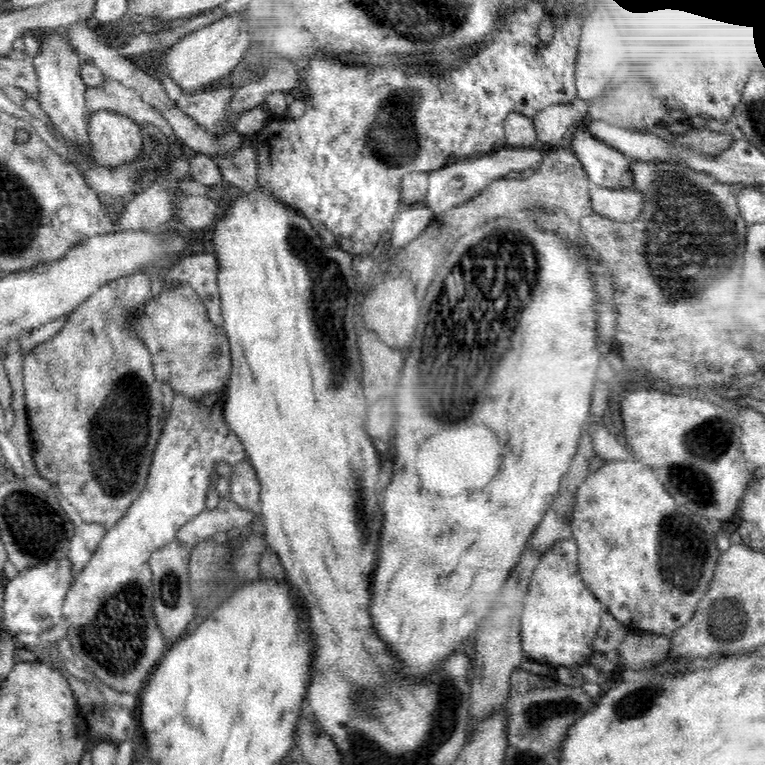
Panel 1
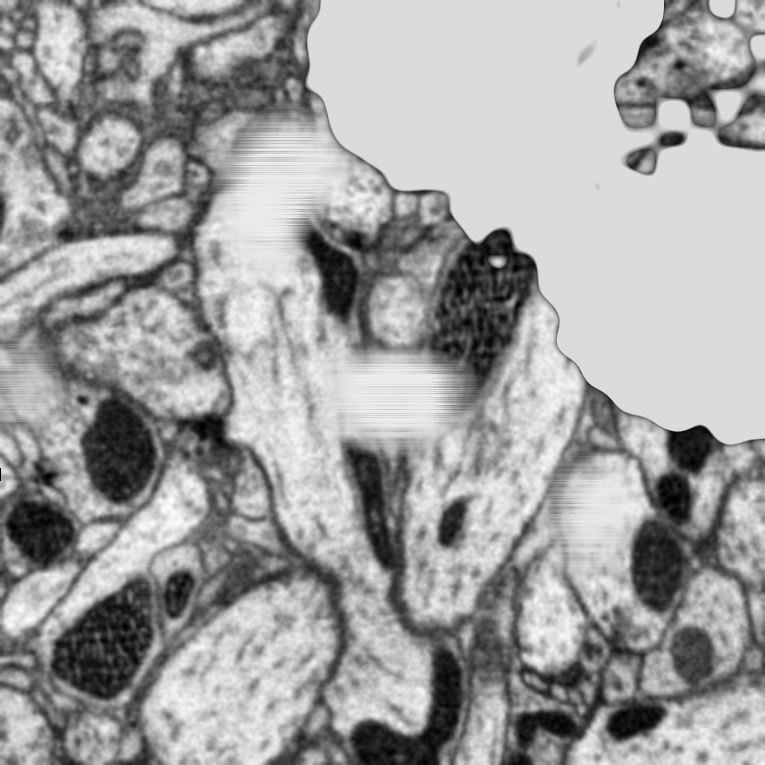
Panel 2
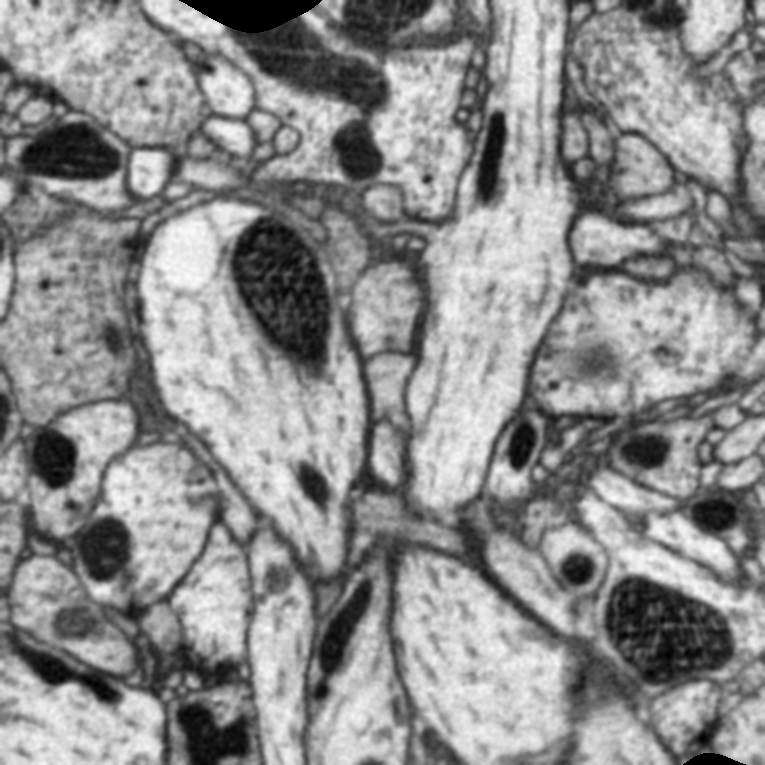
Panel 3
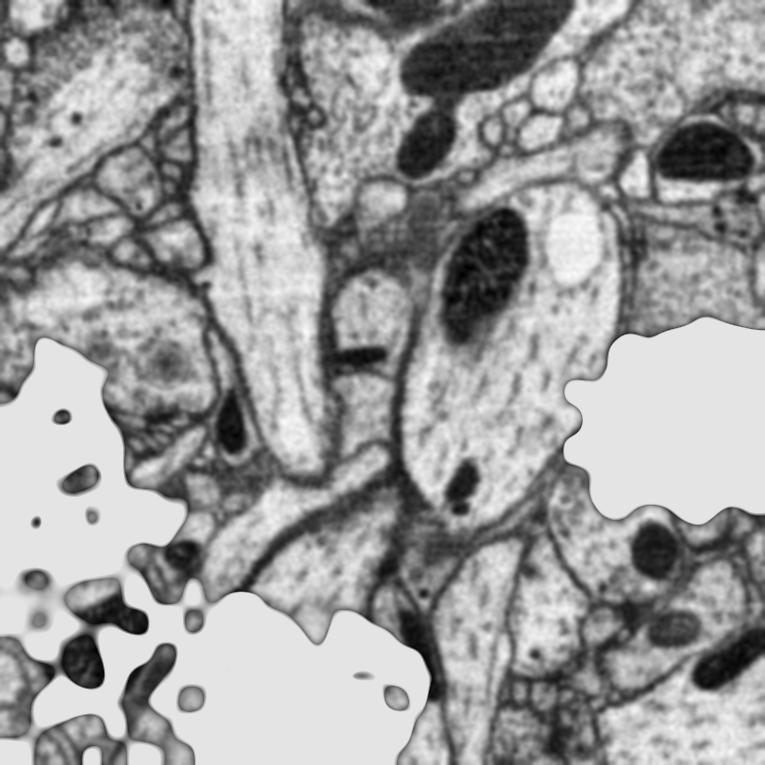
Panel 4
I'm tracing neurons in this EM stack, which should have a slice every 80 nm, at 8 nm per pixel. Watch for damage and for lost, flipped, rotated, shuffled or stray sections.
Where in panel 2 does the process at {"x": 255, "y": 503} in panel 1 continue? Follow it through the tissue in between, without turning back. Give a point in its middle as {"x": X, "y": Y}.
{"x": 252, "y": 498}

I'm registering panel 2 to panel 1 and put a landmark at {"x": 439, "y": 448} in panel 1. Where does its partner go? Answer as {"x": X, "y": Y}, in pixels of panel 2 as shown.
{"x": 452, "y": 441}

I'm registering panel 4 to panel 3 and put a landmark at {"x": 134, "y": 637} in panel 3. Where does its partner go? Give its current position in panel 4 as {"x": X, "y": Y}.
{"x": 626, "y": 643}

